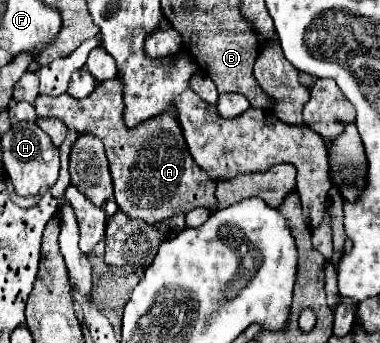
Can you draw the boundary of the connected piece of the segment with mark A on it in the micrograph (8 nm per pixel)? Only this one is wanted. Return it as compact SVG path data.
M121 77L109 79L105 83L99 83L97 89L85 97L85 99L73 99L71 95L63 93L57 97L51 95L39 95L35 99L35 109L39 117L57 117L61 119L69 131L75 131L77 135L83 133L91 133L99 139L103 139L105 151L107 151L107 159L109 159L109 167L111 167L111 177L113 177L113 185L115 185L115 201L119 205L119 209L129 215L131 219L143 219L145 223L159 223L167 217L179 215L179 213L187 213L195 207L207 207L209 211L217 211L219 203L215 197L215 181L209 179L205 175L205 171L201 171L201 167L197 167L197 163L193 161L191 153L187 151L187 143L183 137L183 129L177 121L177 109L169 107L167 111L135 125L135 127L127 127L123 121L123 81Z

